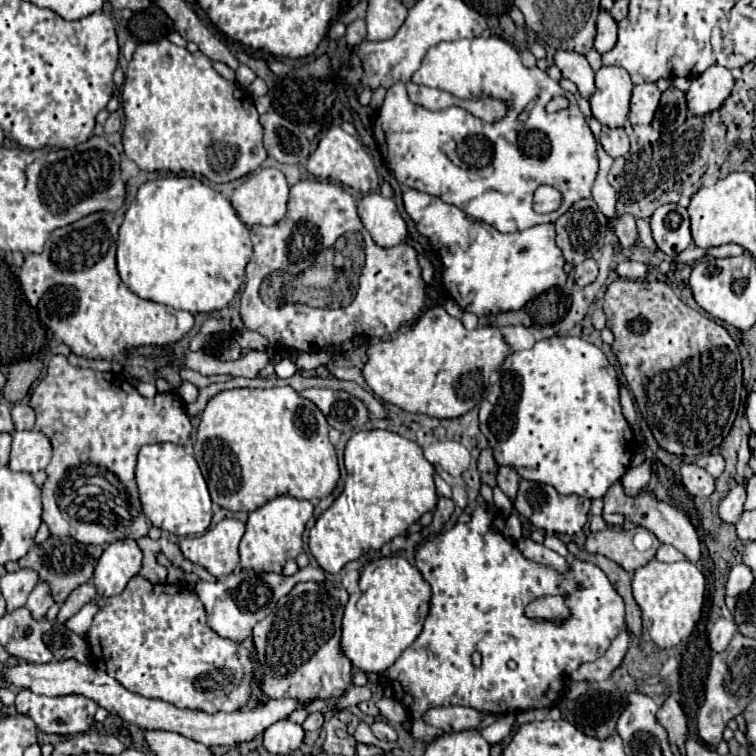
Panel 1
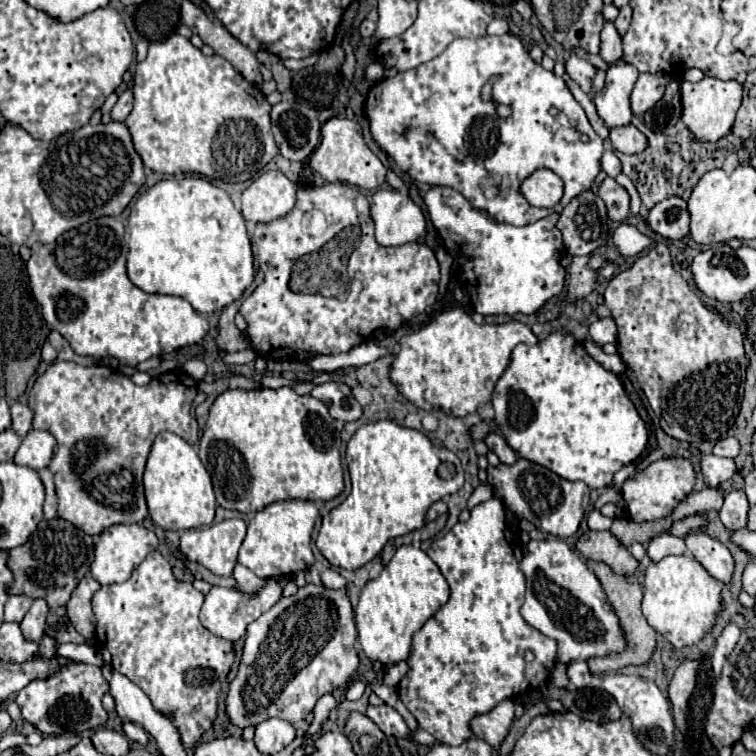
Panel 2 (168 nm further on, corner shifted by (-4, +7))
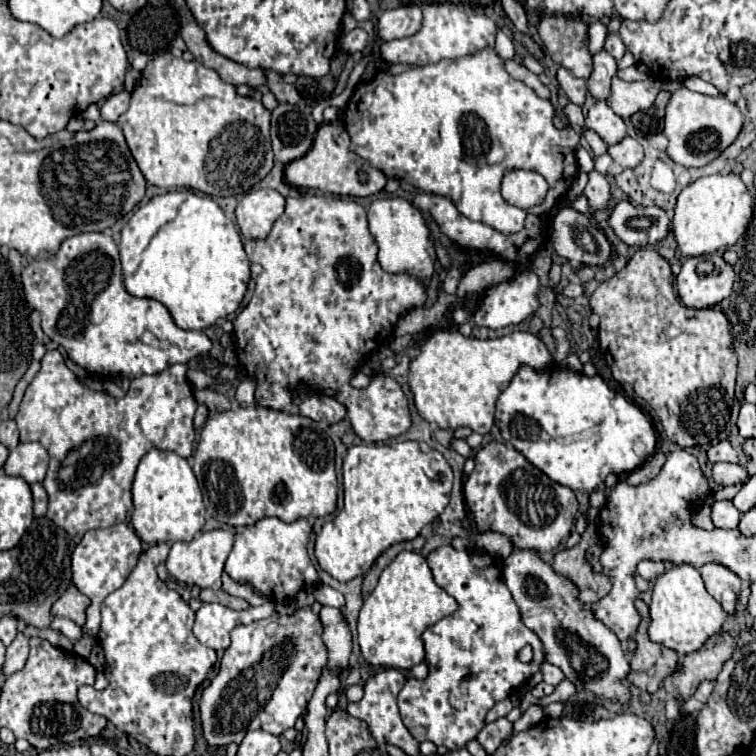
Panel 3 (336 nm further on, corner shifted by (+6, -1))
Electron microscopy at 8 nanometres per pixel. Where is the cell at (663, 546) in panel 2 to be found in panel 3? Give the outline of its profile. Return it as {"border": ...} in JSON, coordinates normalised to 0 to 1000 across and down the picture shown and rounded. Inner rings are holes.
{"border":[[[849,742],[844,747],[844,761],[854,769],[865,769],[868,763],[873,763],[878,758],[878,745],[876,742]]]}

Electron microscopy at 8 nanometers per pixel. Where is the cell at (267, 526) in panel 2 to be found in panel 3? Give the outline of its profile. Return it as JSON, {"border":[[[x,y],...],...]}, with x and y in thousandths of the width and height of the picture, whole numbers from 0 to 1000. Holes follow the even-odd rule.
{"border":[[[349,684],[333,697],[323,697],[312,713],[307,731],[299,739],[296,755],[317,774],[331,774],[357,795],[386,795],[394,782],[410,782],[423,771],[405,721],[413,697],[405,687],[376,692],[365,684]]]}

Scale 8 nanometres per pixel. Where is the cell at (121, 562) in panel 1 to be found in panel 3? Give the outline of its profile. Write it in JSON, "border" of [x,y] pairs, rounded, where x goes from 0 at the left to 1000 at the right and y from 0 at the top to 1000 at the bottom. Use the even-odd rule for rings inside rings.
{"border":[[[167,692],[148,694],[143,700],[116,702],[108,716],[101,721],[95,731],[95,771],[106,784],[119,790],[120,799],[114,807],[112,831],[115,837],[126,844],[132,832],[132,802],[135,792],[164,774],[177,745],[183,745],[183,734],[188,731],[188,721],[183,708]]]}

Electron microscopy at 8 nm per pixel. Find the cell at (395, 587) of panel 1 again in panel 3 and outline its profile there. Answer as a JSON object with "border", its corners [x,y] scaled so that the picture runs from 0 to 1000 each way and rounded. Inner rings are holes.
{"border":[[[532,729],[503,761],[497,779],[479,800],[474,819],[474,848],[479,869],[495,882],[542,885],[561,874],[558,837],[577,821],[606,806],[601,790],[577,774],[566,742],[548,729]]]}

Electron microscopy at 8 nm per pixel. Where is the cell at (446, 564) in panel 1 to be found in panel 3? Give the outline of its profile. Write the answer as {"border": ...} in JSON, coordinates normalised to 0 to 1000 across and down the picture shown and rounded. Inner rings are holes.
{"border":[[[595,721],[574,726],[566,734],[569,753],[574,758],[577,771],[606,795],[606,808],[595,816],[579,821],[577,827],[566,829],[558,840],[561,856],[563,856],[563,877],[569,882],[569,890],[561,901],[542,896],[537,906],[532,909],[526,919],[526,935],[529,946],[534,951],[534,959],[553,980],[571,980],[577,985],[587,985],[595,993],[616,988],[622,978],[632,972],[632,967],[640,962],[643,943],[664,925],[672,922],[672,917],[690,906],[701,893],[706,893],[714,885],[717,877],[717,848],[690,824],[688,806],[683,795],[677,792],[667,766],[664,766],[664,745],[661,739],[646,734],[646,731],[622,731],[622,729],[603,729]],[[704,853],[706,869],[701,877],[688,877],[683,864],[693,856]],[[619,890],[630,890],[630,898],[614,898]]]}

